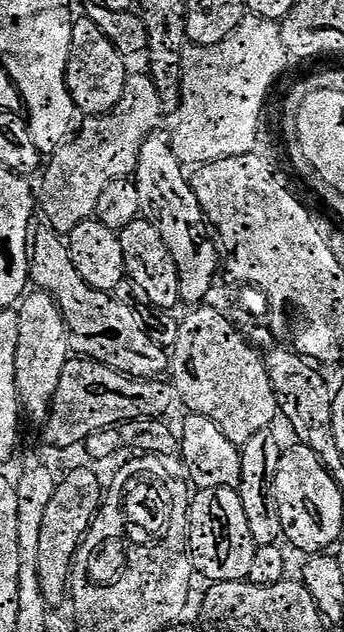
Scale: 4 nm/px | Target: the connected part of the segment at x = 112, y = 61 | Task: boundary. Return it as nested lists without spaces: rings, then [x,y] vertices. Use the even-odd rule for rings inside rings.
[[[75,18],[70,56],[66,62],[66,87],[70,90],[75,108],[81,114],[83,111],[83,116],[107,115],[114,110],[124,93],[128,74],[126,63],[127,60],[116,49],[116,45],[104,37],[93,18]]]

